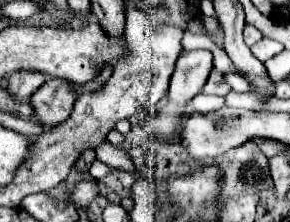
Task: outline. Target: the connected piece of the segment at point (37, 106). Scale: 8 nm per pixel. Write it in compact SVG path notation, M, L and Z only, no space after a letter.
M51 78L31 96L31 108L43 128L55 128L67 120L75 98L77 94L67 80Z

